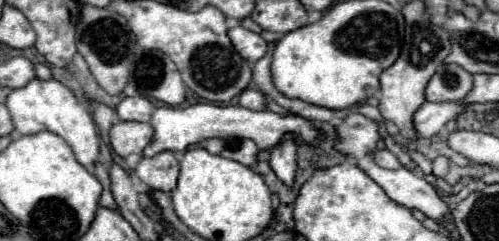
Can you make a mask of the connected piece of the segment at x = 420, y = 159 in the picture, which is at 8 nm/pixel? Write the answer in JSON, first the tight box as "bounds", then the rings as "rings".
{"bounds":[401,146,432,175],"rings":[[[405,146],[401,148],[407,152],[411,158],[418,164],[418,167],[421,169],[424,175],[432,174],[432,162],[428,160],[424,155],[415,150],[410,150]]]}

